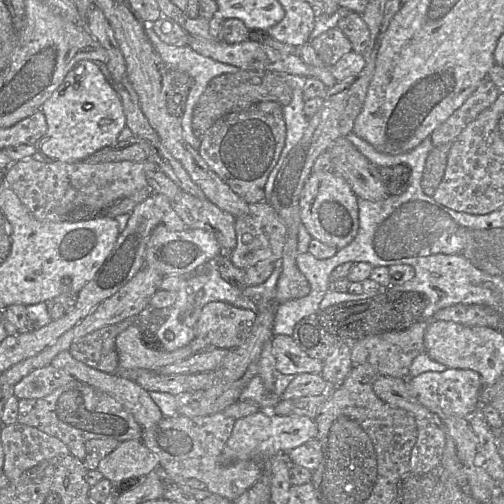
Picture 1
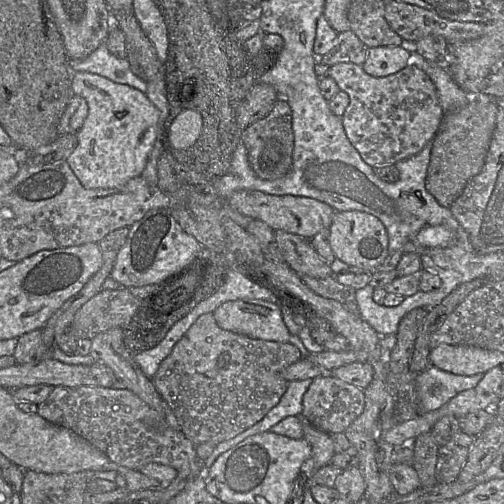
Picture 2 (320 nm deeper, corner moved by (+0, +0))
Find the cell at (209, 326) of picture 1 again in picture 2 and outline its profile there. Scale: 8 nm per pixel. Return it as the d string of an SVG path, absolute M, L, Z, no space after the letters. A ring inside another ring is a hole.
M205 313L197 318L161 362L153 384L175 414L180 430L194 445L204 442L218 444L255 425L279 403L288 386L282 371L302 358L298 348L290 342L253 339L224 330L217 325L213 313Z

